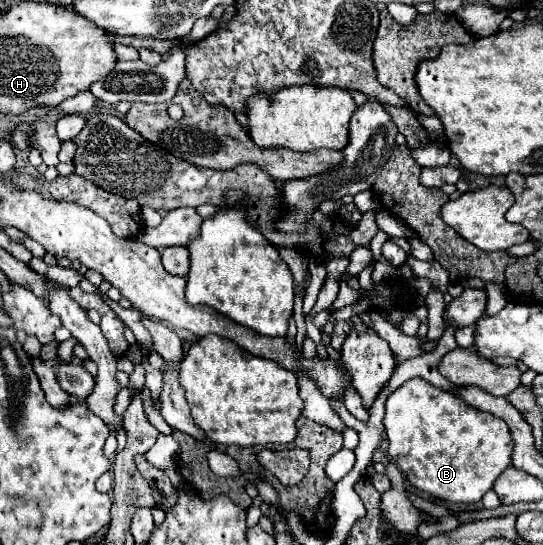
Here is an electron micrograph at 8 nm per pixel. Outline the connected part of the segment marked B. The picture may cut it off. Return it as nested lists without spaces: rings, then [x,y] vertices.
[[[422,378],[404,382],[388,396],[384,428],[388,456],[402,476],[418,492],[452,504],[478,502],[508,468],[514,446],[502,420],[474,410],[460,396],[444,392]]]

